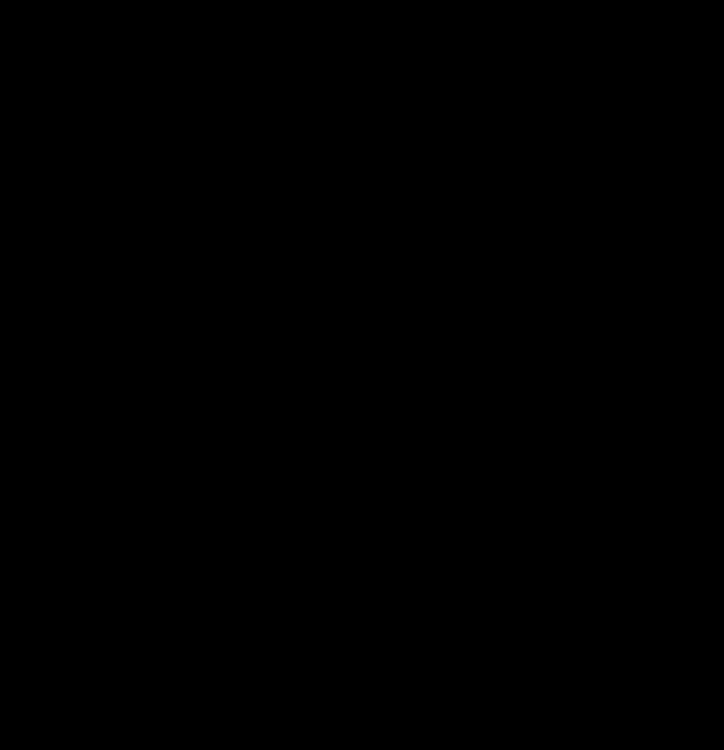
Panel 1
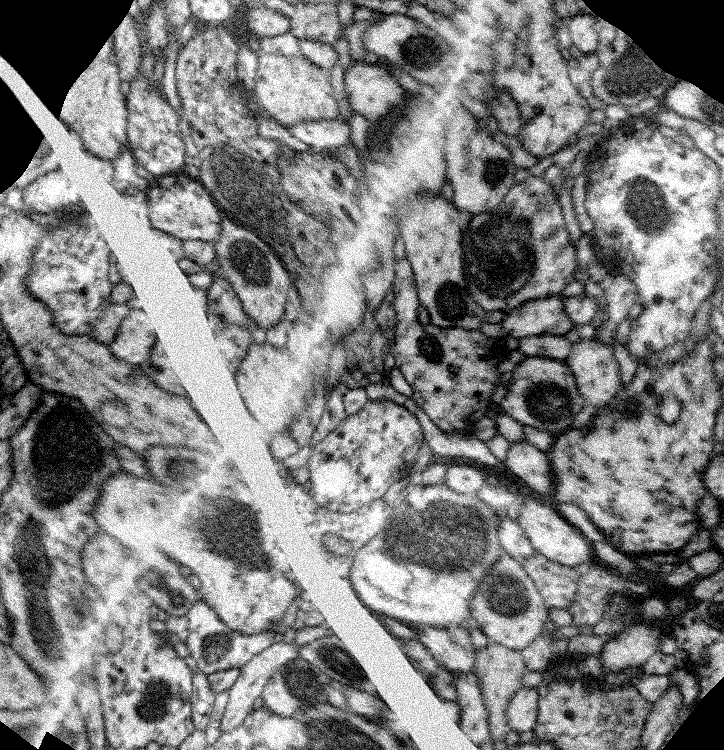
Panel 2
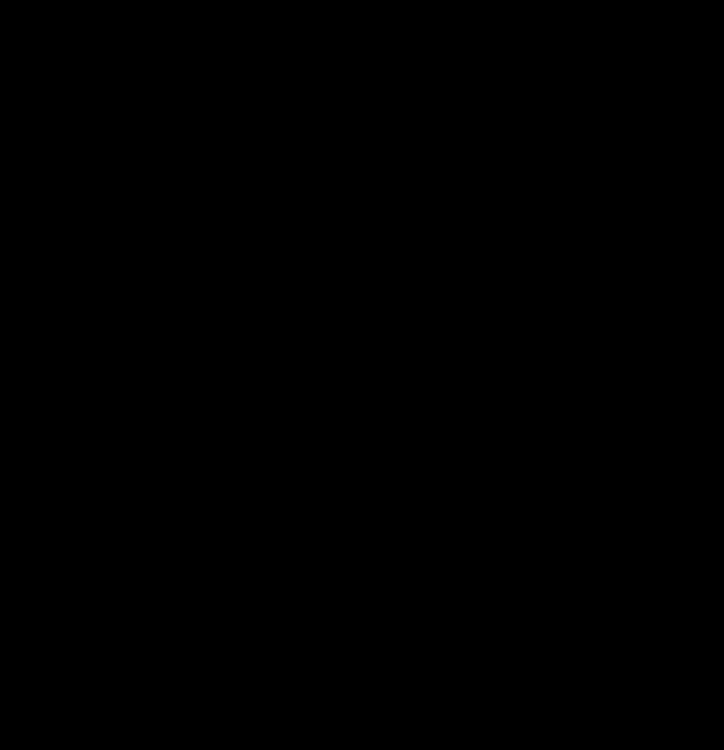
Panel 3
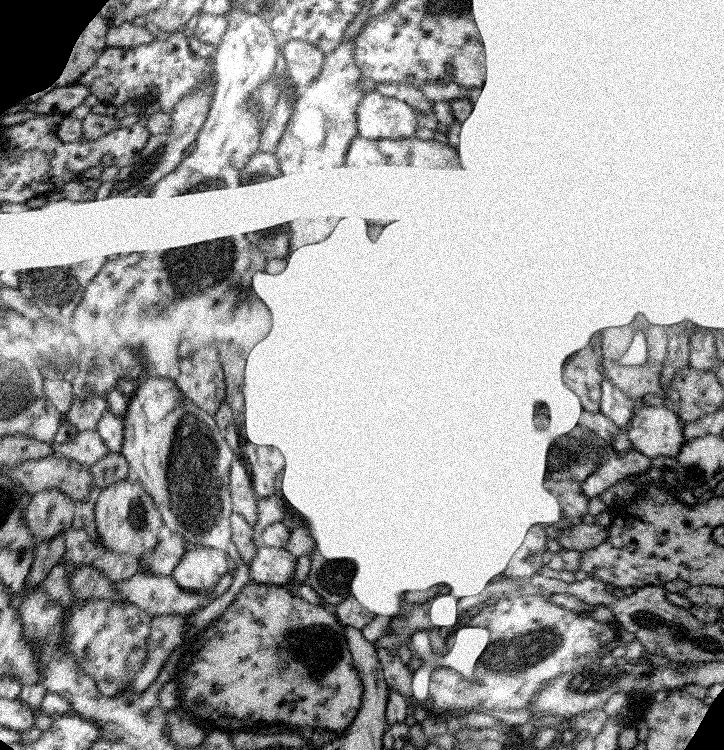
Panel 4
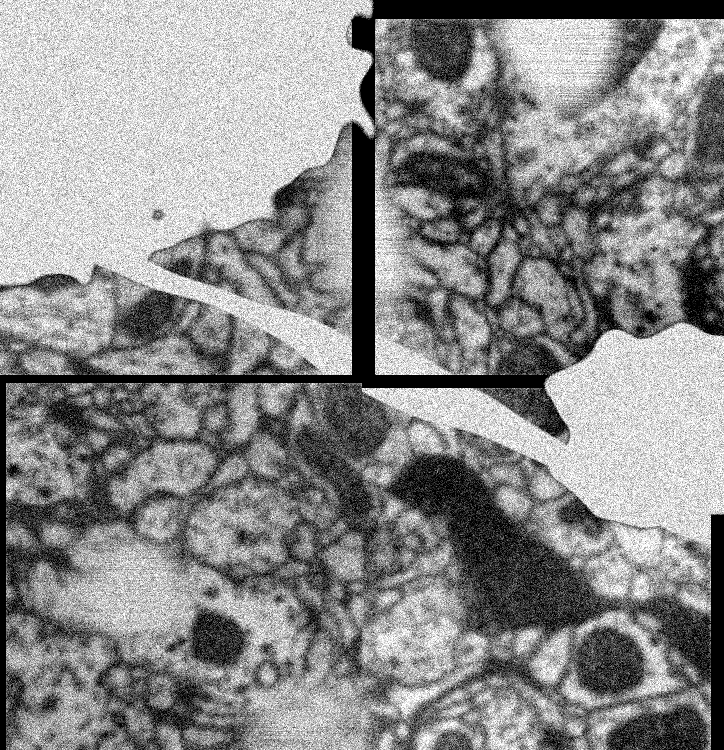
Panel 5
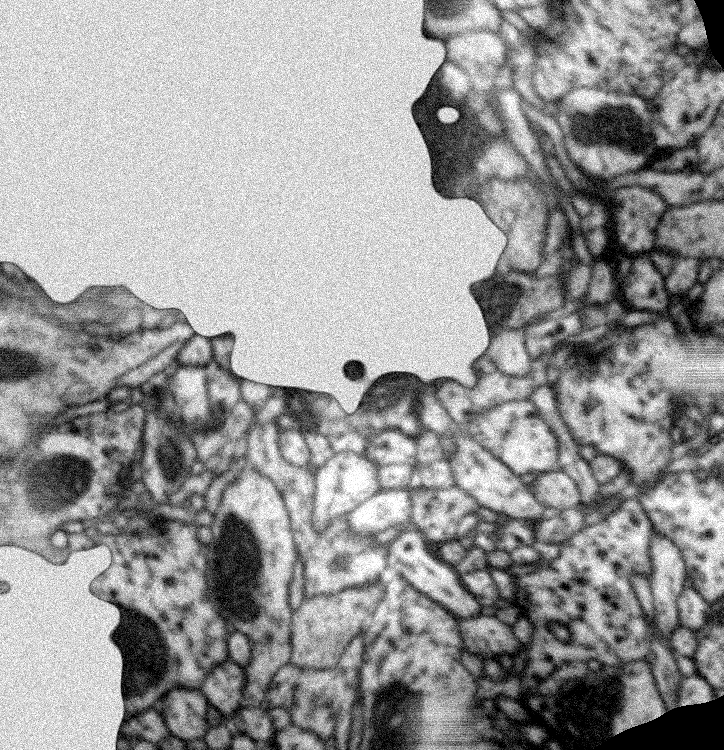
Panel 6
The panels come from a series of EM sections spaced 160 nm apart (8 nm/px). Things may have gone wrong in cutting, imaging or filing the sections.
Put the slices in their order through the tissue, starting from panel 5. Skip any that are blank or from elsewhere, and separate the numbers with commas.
5, 6, 4, 2

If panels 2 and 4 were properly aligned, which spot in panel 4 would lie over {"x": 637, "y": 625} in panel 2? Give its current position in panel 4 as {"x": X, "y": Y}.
{"x": 86, "y": 666}

